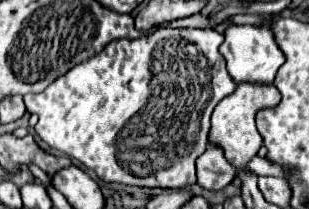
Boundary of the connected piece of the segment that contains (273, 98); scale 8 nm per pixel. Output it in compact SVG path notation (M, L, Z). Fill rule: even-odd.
M237 84L237 90L223 98L211 116L211 132L209 132L209 144L221 146L223 156L229 160L231 166L243 170L247 162L259 152L263 140L255 128L255 114L263 108L273 108L279 104L279 90L263 84Z

